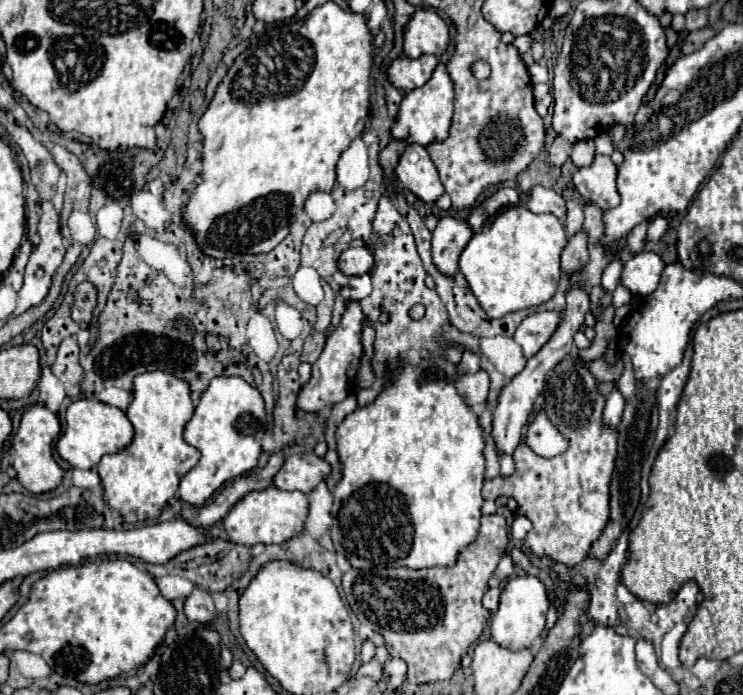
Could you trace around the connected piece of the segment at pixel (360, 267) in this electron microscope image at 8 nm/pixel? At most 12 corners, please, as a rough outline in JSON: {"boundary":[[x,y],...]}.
{"boundary":[[366,245],[340,253],[338,269],[348,277],[370,273],[374,257]]}

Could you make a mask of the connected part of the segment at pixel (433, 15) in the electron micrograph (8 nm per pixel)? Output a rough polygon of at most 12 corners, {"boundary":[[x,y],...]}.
{"boundary":[[416,9],[404,53],[444,55],[450,27],[434,9]]}

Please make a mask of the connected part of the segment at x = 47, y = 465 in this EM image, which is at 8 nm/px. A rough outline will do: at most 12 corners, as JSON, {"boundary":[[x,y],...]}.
{"boundary":[[44,405],[12,437],[16,479],[34,495],[54,491],[60,421]]}

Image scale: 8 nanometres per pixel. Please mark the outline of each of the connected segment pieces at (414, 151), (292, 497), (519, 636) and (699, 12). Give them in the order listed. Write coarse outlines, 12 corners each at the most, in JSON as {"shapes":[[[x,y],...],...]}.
{"shapes":[[[408,145],[396,175],[424,203],[444,195],[428,153]],[[278,487],[248,493],[222,519],[228,541],[284,543],[310,501]],[[530,575],[512,577],[492,613],[492,639],[510,651],[534,647],[548,593]],[[694,9],[686,13],[686,29],[708,27],[708,11]]]}

